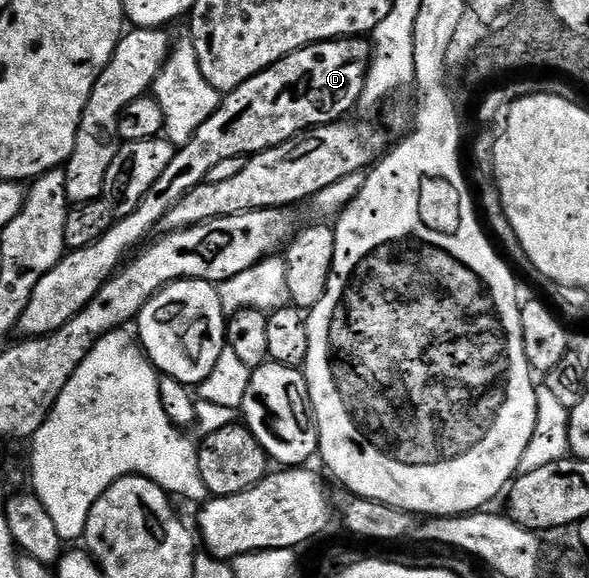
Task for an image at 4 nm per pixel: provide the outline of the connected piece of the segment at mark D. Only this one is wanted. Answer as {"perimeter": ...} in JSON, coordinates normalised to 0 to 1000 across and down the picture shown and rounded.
{"perimeter":[[[616,64],[533,74],[518,85],[504,85],[504,92],[491,92],[491,99],[470,106],[470,112],[436,126],[436,133],[423,133],[416,147],[384,159],[362,202],[328,230],[328,244],[299,260],[294,279],[287,279],[287,292],[267,306],[239,355],[233,355],[226,369],[197,377],[185,403],[158,417],[158,424],[114,434],[107,450],[63,486],[63,500],[56,500],[56,514],[49,514],[49,528],[42,528],[42,542],[32,550],[31,578],[36,576],[39,587],[61,587],[87,580],[104,569],[104,562],[124,555],[124,548],[165,514],[188,478],[211,460],[217,443],[258,412],[256,398],[261,401],[268,394],[273,375],[280,375],[280,369],[287,369],[287,362],[294,362],[294,355],[326,327],[351,315],[355,292],[375,279],[455,261],[530,220],[572,213],[594,201],[589,197],[610,185],[632,93],[632,76]]]}

